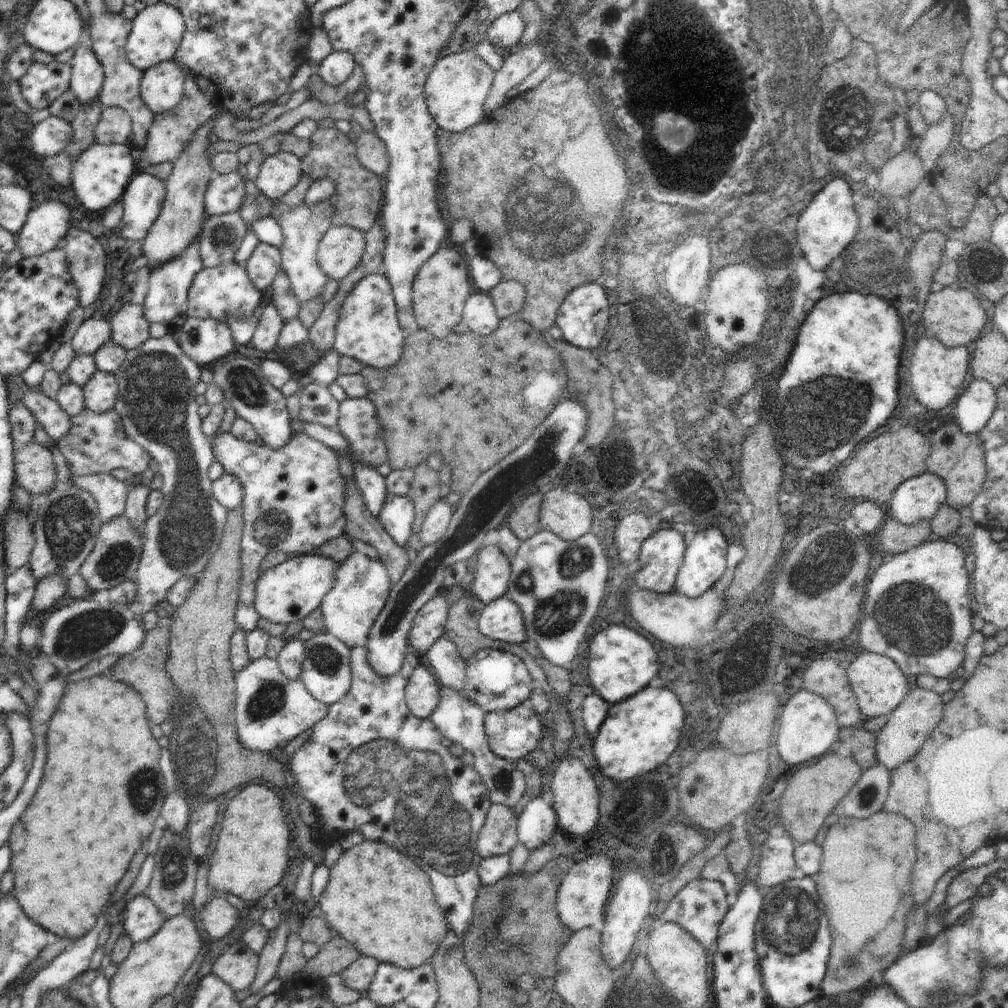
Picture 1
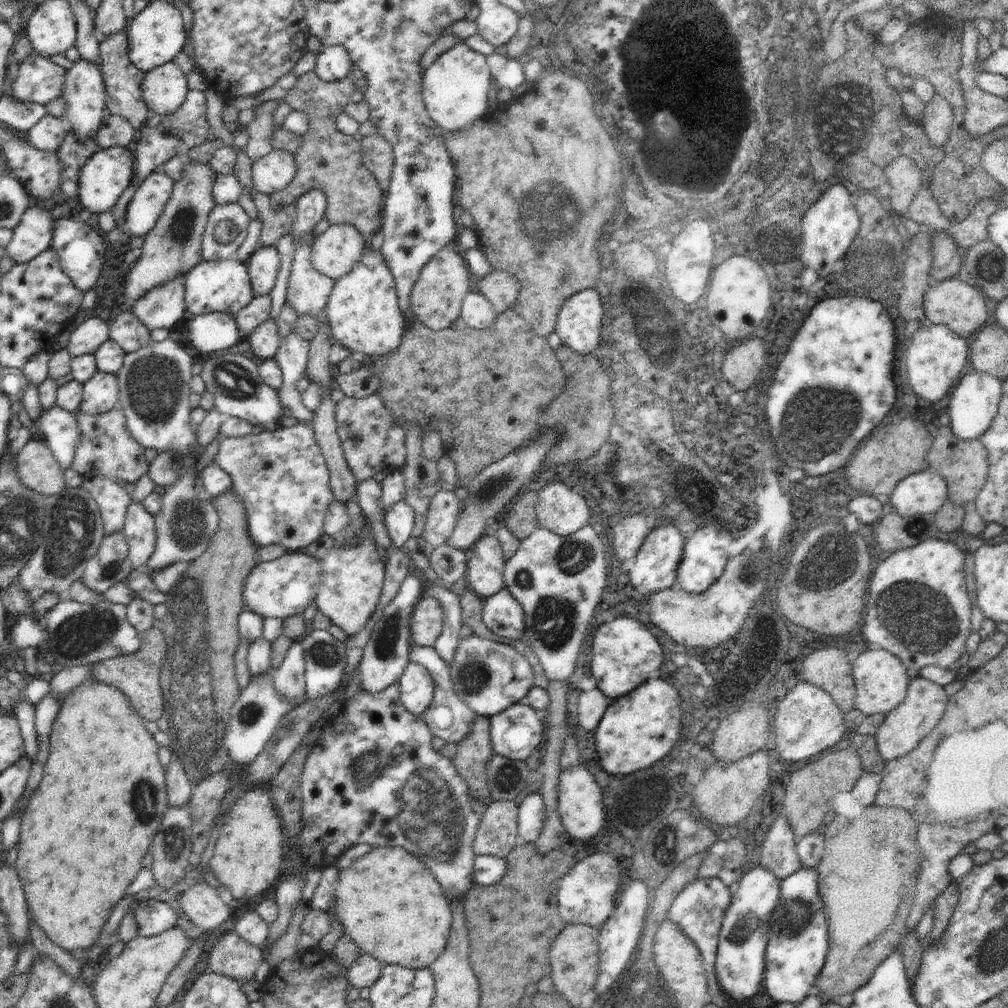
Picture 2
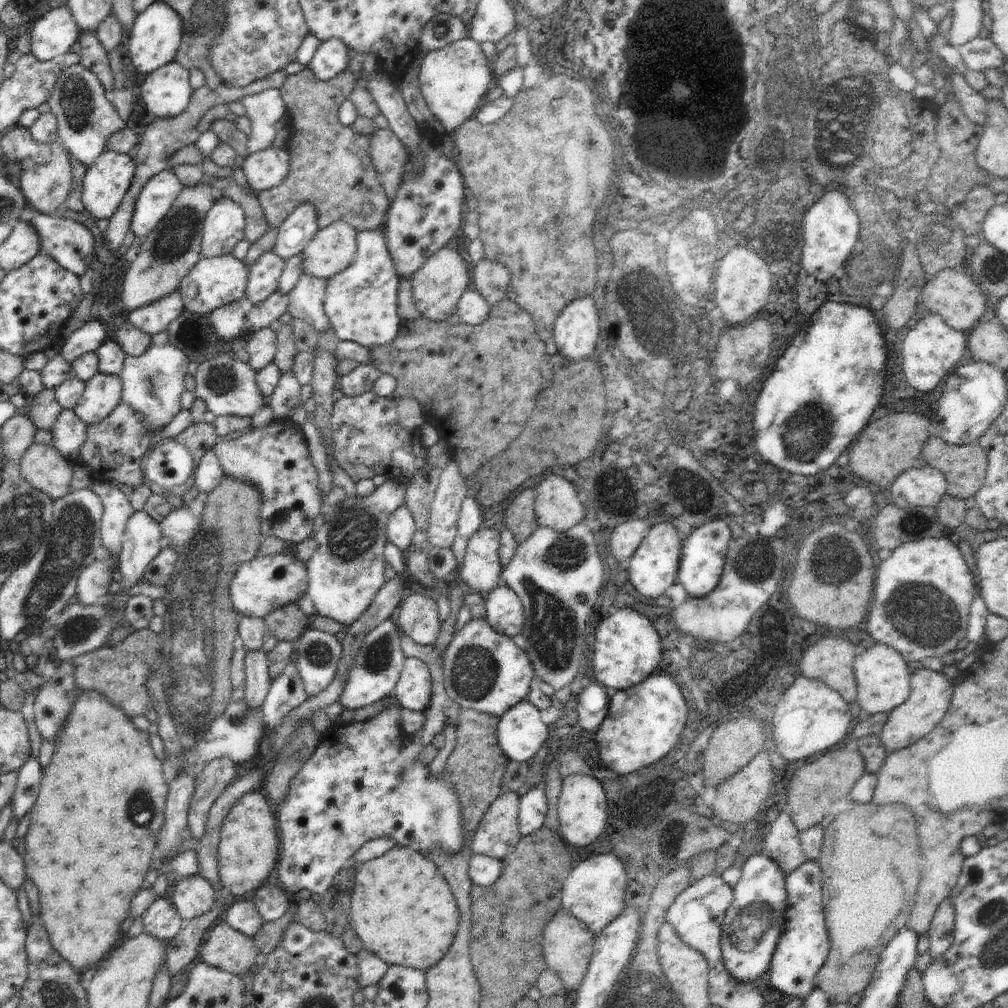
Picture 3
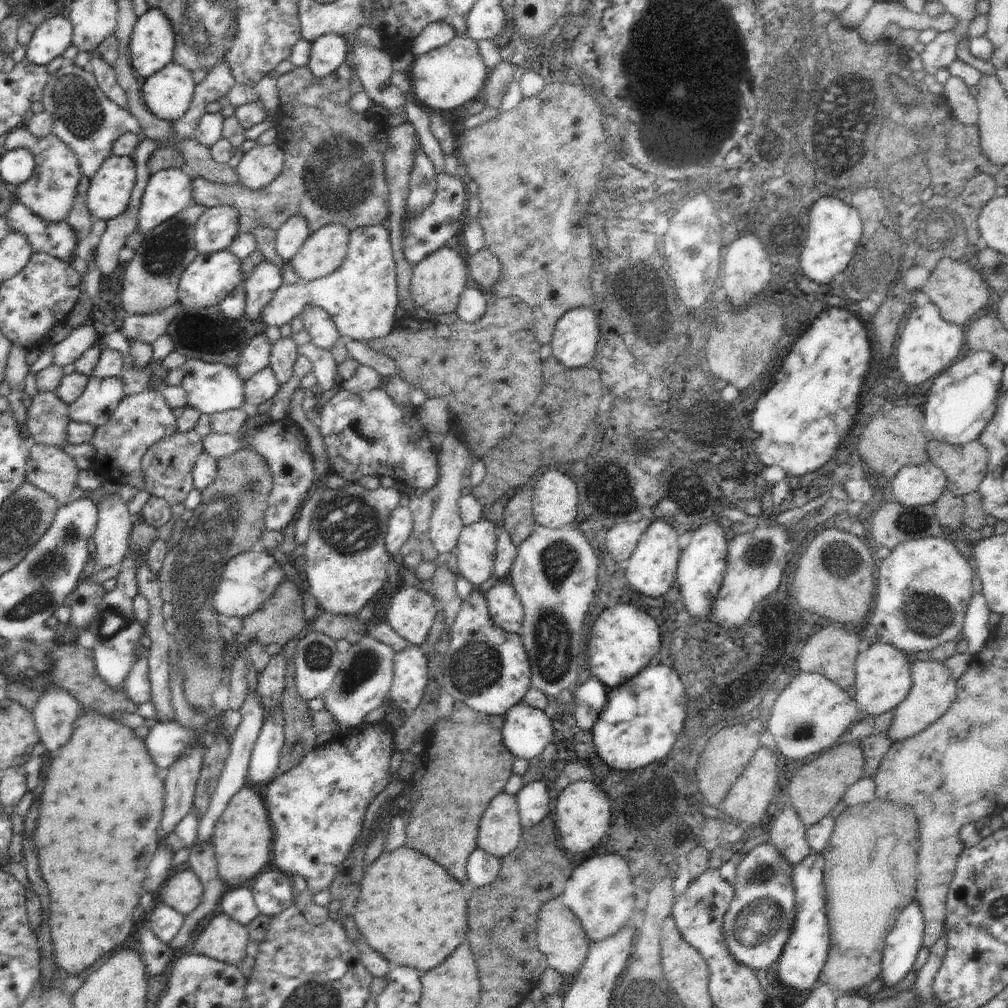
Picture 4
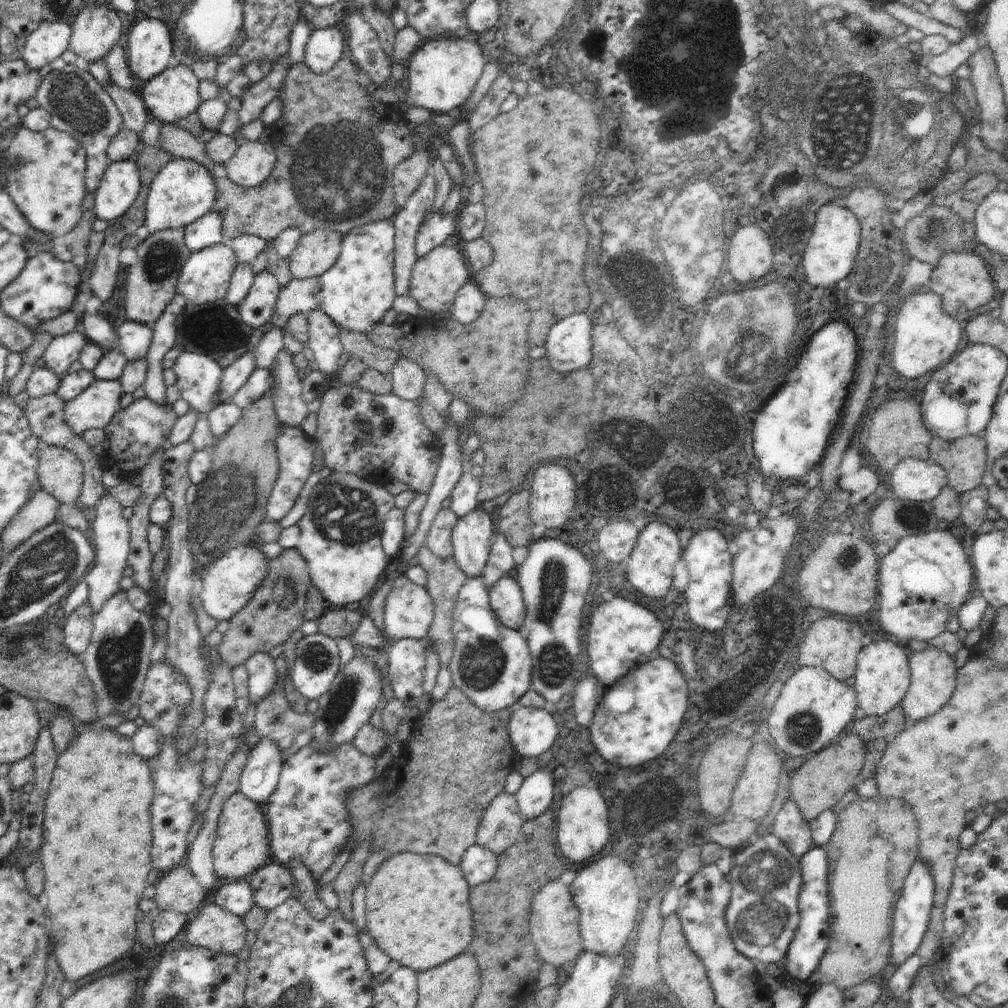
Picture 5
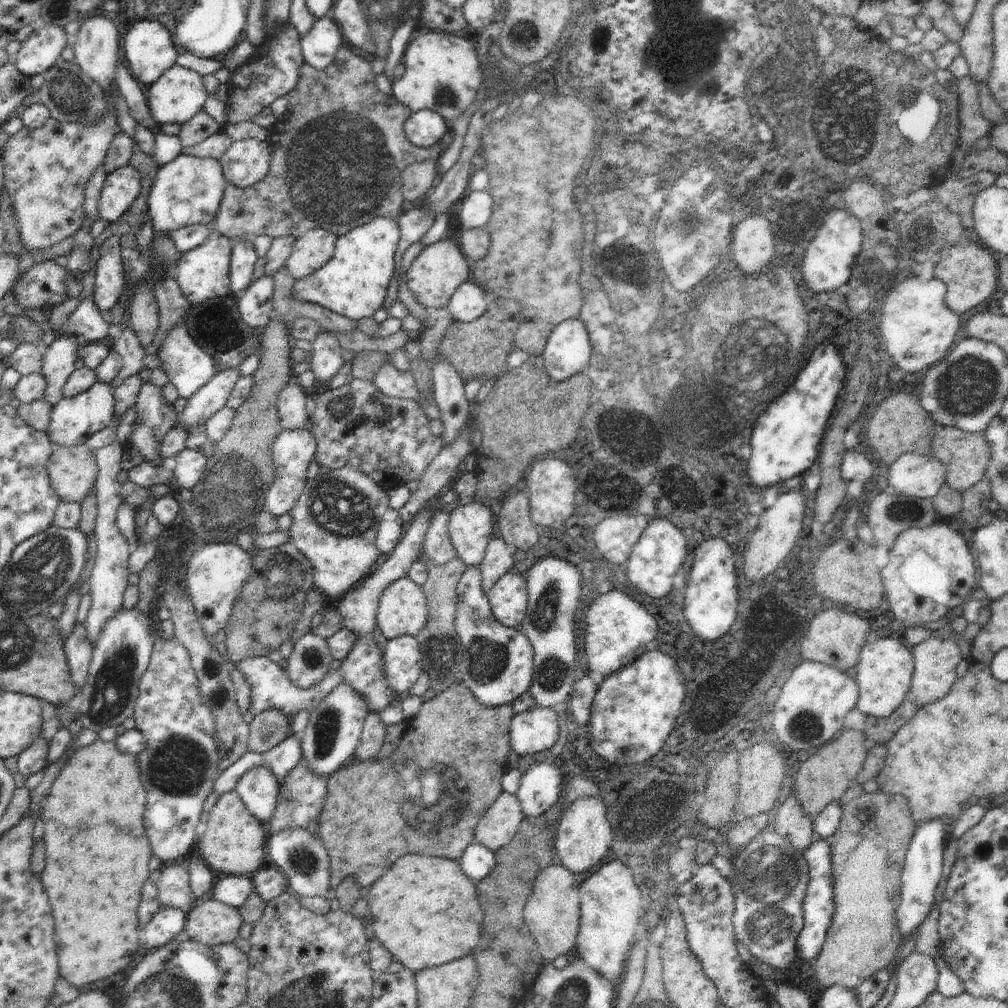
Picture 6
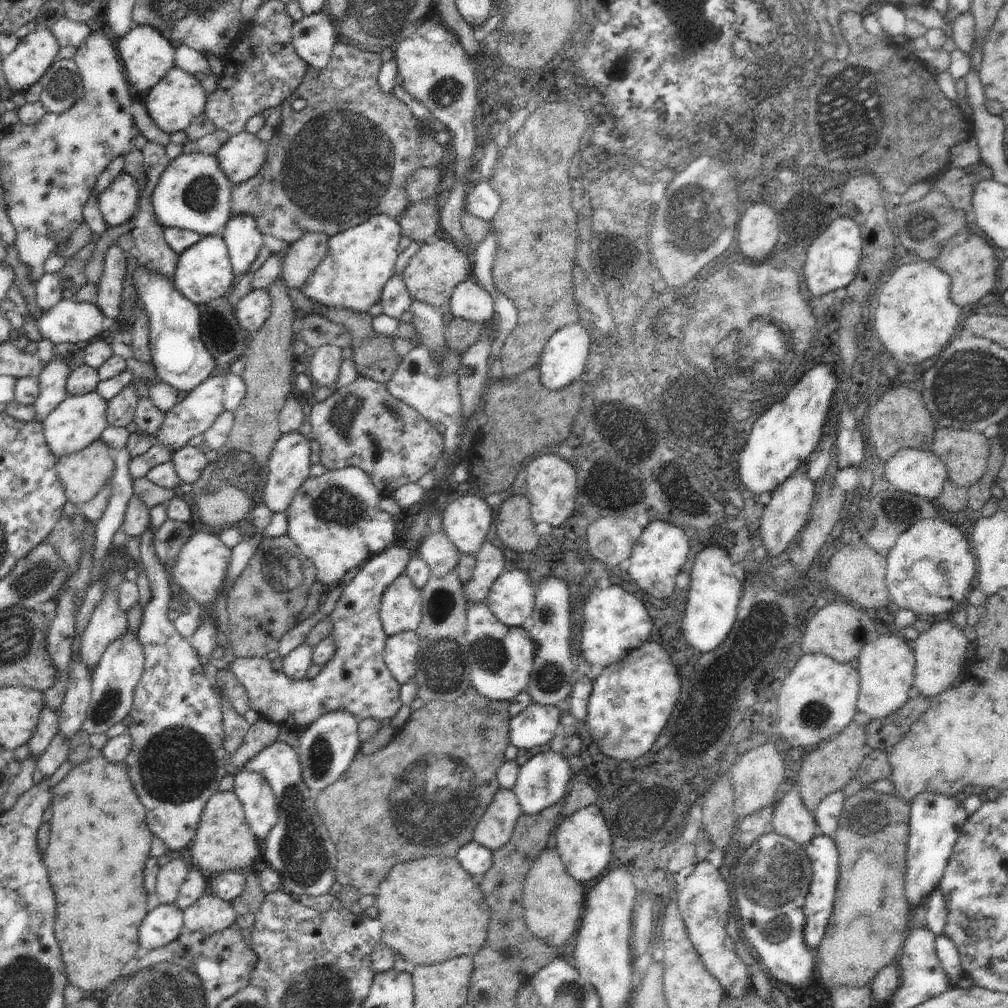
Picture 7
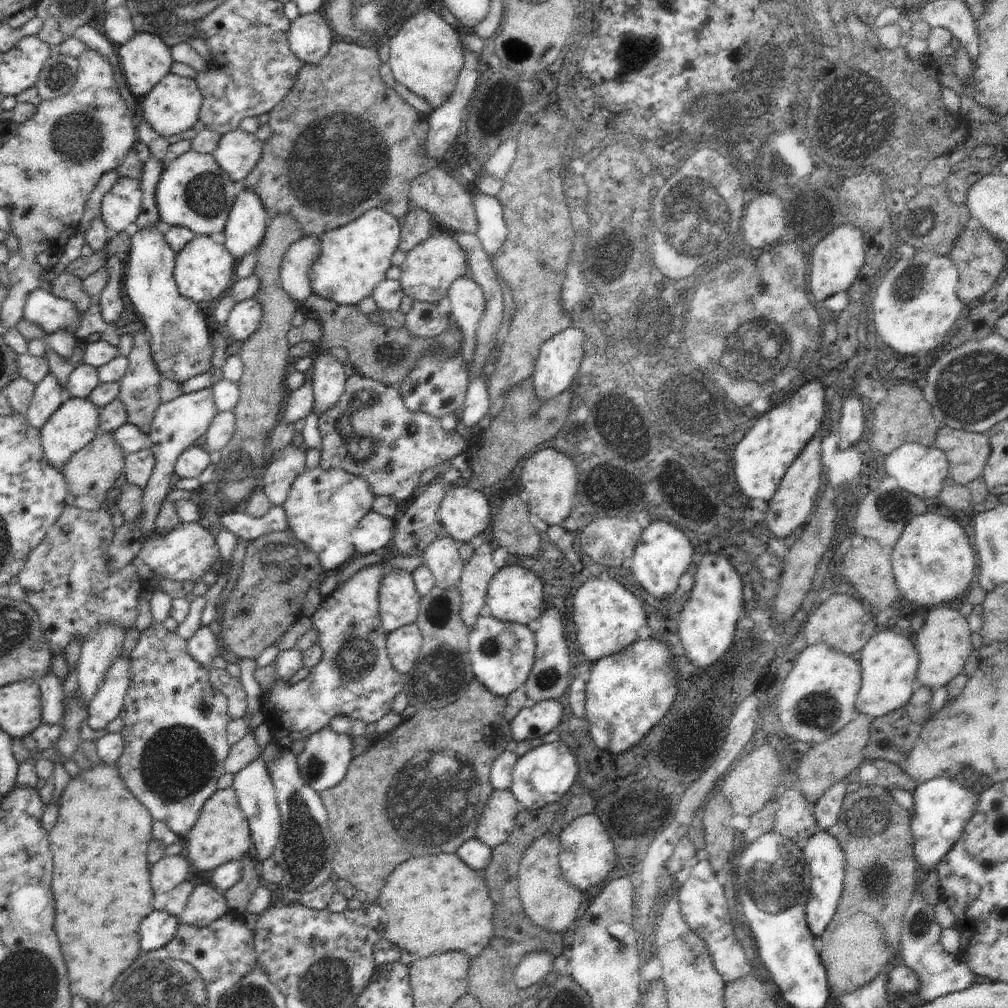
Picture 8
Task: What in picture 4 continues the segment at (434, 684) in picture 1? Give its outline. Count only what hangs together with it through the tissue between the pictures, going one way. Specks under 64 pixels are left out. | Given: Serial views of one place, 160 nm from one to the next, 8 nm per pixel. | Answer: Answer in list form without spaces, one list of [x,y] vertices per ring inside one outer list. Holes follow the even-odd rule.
[[[412,645],[395,654],[394,672],[388,699],[407,715],[418,708],[428,684],[428,662],[420,646]]]

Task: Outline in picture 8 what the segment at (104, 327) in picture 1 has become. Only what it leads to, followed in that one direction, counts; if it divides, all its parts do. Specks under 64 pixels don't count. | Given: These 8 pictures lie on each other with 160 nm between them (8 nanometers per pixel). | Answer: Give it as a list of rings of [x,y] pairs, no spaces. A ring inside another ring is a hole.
[[[49,372],[48,376],[35,386],[32,403],[24,415],[28,424],[32,428],[41,430],[52,417],[52,414],[62,404],[65,404],[66,395],[66,389],[62,388],[56,376]]]

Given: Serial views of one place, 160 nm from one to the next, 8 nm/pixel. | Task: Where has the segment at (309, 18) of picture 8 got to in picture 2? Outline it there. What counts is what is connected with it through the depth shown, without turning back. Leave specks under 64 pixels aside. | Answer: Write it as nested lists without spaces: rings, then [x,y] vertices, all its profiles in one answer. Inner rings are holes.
[[[344,45],[324,47],[316,58],[315,74],[327,82],[342,80],[348,76],[353,62]]]

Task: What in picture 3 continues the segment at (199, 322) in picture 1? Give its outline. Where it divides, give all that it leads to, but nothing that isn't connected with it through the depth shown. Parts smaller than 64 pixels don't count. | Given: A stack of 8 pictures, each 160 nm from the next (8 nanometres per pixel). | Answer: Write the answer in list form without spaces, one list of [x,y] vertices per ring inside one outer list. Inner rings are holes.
[[[239,301],[217,308],[207,317],[210,328],[213,328],[216,336],[223,339],[225,343],[235,342],[237,338],[241,338],[247,326]]]

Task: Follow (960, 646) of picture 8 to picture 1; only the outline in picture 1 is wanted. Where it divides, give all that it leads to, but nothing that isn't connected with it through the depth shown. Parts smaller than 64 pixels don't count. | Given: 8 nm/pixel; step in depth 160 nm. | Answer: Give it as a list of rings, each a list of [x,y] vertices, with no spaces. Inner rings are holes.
[[[917,687],[908,692],[896,710],[888,716],[888,722],[877,735],[877,761],[888,770],[892,770],[912,760],[942,720],[942,714],[944,714],[944,703],[941,701],[941,696],[933,690]]]

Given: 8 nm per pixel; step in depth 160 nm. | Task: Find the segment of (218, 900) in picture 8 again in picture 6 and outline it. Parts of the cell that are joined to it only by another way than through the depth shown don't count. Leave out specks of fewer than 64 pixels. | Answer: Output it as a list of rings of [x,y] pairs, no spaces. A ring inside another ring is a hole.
[[[211,899],[187,912],[187,920],[178,942],[196,940],[209,946],[233,942],[244,922],[238,909]]]

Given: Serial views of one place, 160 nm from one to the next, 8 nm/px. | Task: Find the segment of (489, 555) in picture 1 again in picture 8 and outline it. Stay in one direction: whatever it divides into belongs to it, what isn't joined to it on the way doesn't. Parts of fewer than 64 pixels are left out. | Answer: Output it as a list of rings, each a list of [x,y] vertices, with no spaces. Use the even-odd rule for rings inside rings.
[[[450,485],[448,494],[442,498],[438,512],[436,512],[436,520],[440,522],[449,537],[462,543],[470,542],[472,538],[488,529],[489,525],[491,525],[491,517],[492,512],[486,491],[479,486],[469,485]]]

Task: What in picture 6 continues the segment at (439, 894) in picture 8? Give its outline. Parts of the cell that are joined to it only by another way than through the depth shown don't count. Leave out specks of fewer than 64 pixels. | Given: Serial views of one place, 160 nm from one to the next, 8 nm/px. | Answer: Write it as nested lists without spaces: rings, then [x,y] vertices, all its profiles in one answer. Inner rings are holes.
[[[418,853],[402,855],[372,884],[367,901],[370,916],[374,918],[369,930],[371,938],[382,943],[395,961],[401,962],[413,973],[473,953],[473,948],[481,939],[484,911],[477,897],[476,882],[468,878],[460,864],[452,859]]]

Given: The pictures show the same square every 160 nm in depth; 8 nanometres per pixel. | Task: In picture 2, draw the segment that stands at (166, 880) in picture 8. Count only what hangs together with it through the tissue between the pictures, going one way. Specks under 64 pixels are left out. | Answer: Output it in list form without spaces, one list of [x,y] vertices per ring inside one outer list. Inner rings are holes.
[[[206,881],[195,884],[179,897],[178,902],[184,916],[204,930],[212,931],[222,926],[232,914],[218,890],[209,886]]]

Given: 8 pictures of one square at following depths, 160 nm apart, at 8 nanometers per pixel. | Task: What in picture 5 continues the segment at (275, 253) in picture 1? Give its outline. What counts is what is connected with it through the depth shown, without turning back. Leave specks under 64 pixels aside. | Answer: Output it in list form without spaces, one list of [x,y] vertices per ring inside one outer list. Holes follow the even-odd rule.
[[[267,269],[256,275],[250,291],[237,307],[240,319],[256,329],[271,321],[281,284]]]

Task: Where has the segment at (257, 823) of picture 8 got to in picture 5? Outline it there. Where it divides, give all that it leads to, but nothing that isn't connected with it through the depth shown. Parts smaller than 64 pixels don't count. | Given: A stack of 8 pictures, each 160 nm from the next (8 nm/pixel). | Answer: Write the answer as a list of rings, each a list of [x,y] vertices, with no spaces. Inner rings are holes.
[[[261,738],[248,757],[240,776],[238,791],[256,804],[266,803],[276,790],[284,762],[278,743]]]

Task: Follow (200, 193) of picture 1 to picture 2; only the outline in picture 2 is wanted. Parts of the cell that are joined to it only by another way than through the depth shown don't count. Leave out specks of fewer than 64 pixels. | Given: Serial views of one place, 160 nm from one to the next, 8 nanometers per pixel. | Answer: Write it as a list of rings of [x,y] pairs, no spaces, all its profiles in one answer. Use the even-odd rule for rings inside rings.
[[[187,161],[182,178],[174,184],[172,196],[160,219],[145,237],[140,259],[134,264],[126,278],[126,298],[134,304],[144,294],[154,290],[176,276],[186,275],[202,259],[202,240],[210,212],[215,208],[213,185],[217,174],[209,164],[194,164]]]

